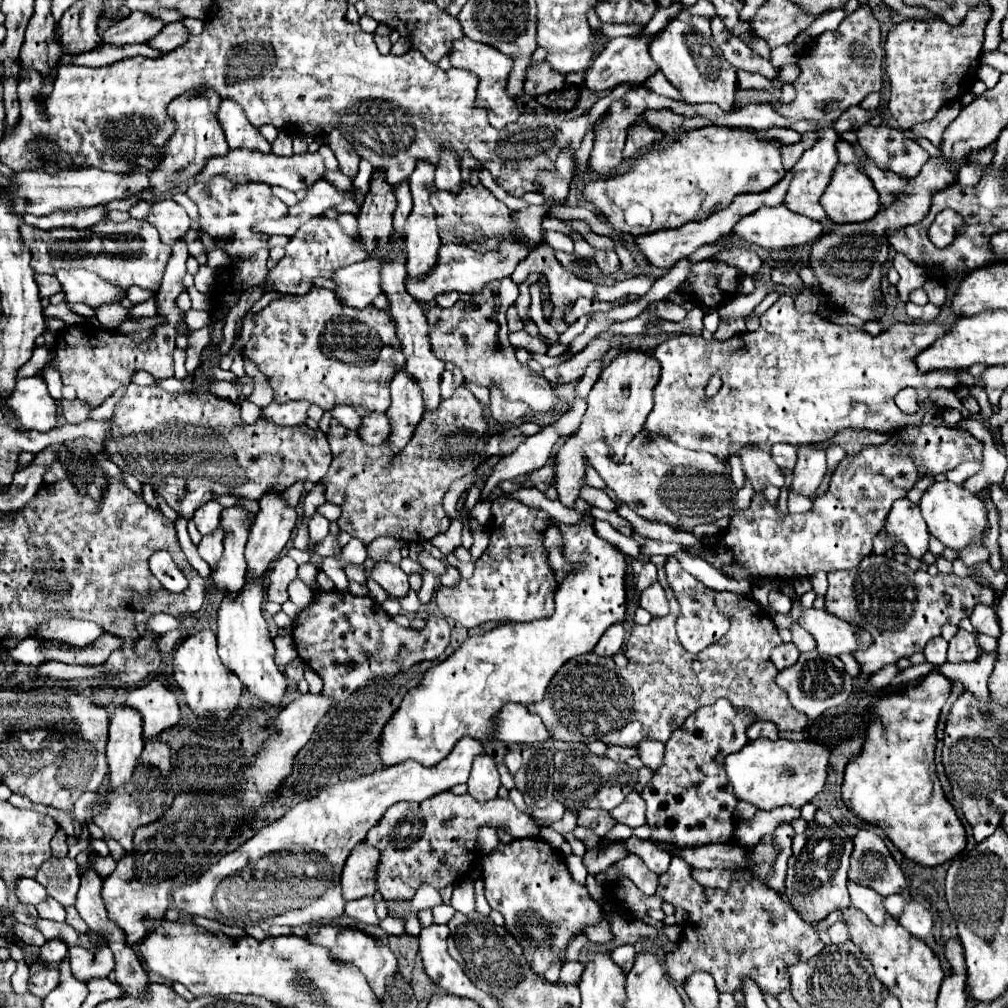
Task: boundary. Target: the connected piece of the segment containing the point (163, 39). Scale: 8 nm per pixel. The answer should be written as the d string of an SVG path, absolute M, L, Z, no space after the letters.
M170 22L150 40L150 44L162 52L172 52L178 46L182 46L182 42L186 42L188 36L190 32L182 22Z

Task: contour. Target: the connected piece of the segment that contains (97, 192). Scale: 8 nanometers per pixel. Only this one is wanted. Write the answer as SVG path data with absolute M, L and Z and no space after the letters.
M76 168L76 170L60 170L58 174L46 174L42 170L26 170L16 174L18 192L10 192L16 214L36 214L46 216L54 210L74 210L74 208L90 208L98 204L106 204L110 200L124 200L134 196L136 192L148 188L146 176L124 176L110 174L98 168Z

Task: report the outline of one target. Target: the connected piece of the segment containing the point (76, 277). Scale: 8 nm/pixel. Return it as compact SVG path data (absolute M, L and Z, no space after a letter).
M78 268L76 270L58 270L54 278L58 278L58 282L62 284L62 290L68 302L100 306L100 304L112 304L120 296L124 296L124 292L118 286L104 282L100 276L88 270L78 270Z

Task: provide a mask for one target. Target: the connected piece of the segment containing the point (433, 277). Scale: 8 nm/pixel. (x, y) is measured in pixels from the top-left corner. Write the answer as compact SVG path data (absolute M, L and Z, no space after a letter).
M504 238L500 242L500 250L498 252L486 252L480 254L476 250L470 250L470 246L462 246L462 244L442 244L438 250L438 262L434 266L434 270L430 270L430 274L426 274L424 278L412 278L410 274L406 276L404 284L408 294L422 304L432 302L438 294L444 292L460 292L460 294L476 294L478 290L482 290L482 286L494 282L494 280L502 280L506 276L510 276L516 268L516 264L520 262L520 258L524 258L528 254L528 250L518 244L512 242L510 238Z

